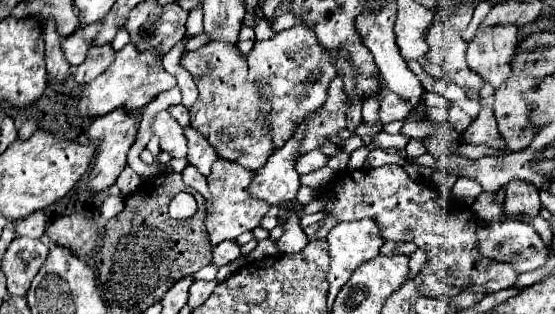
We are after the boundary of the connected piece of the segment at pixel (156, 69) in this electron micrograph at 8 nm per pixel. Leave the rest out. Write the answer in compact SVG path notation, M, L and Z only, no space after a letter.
M127 44L117 52L115 62L85 86L83 100L79 102L79 110L81 114L87 112L89 116L107 114L119 106L129 108L129 112L133 112L147 106L151 98L155 98L159 92L165 92L173 86L177 86L177 80L163 68L163 54L155 52L153 48L139 52L135 44Z

